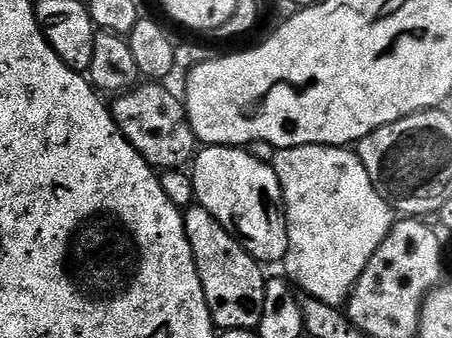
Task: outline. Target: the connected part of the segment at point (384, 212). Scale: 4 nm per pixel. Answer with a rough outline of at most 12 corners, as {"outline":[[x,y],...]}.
{"outline":[[282,147],[283,274],[343,308],[393,209],[348,147]]}

